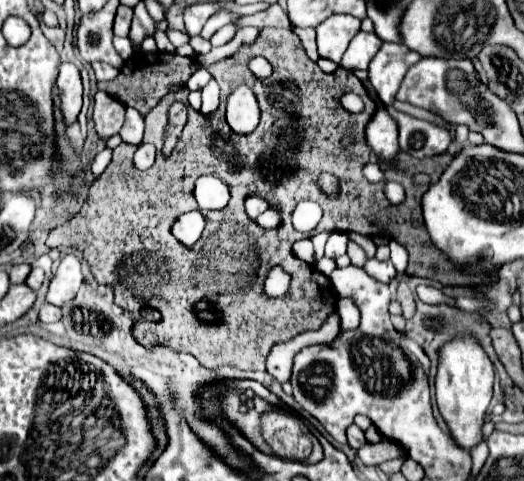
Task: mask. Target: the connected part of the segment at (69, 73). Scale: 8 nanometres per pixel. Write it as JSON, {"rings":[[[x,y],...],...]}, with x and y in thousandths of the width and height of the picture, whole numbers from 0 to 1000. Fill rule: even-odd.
{"rings":[[[139,129],[116,133],[109,183],[116,195],[116,220],[124,233],[124,249],[128,249],[128,258],[135,258],[147,245],[147,237],[155,233],[155,216],[158,216],[155,150]]]}

